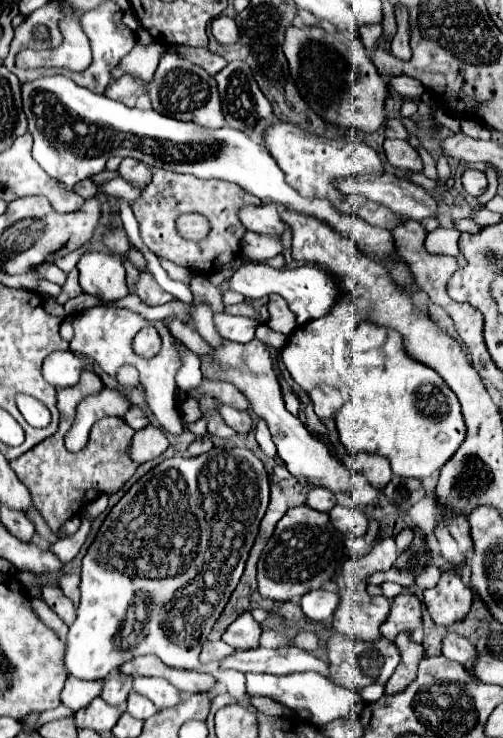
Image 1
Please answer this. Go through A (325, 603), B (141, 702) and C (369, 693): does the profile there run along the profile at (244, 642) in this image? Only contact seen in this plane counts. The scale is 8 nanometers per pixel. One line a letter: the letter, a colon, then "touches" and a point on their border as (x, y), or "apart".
A: apart
B: apart
C: apart

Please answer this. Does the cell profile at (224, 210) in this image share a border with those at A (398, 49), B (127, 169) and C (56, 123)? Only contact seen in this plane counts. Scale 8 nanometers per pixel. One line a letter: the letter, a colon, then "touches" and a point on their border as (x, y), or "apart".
A: apart
B: touches (150, 179)
C: touches (209, 178)

